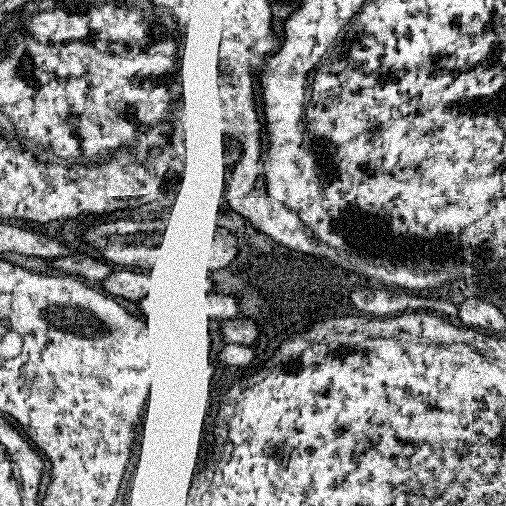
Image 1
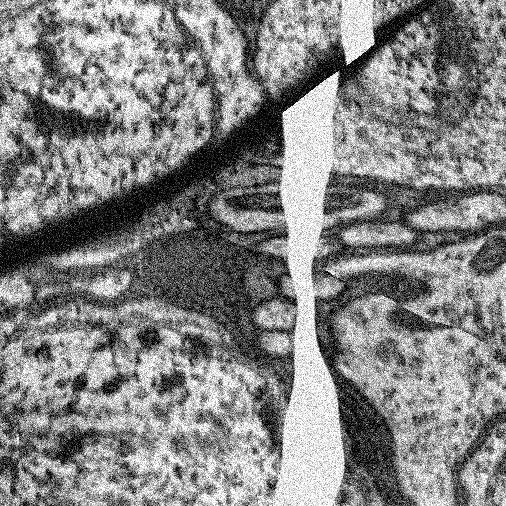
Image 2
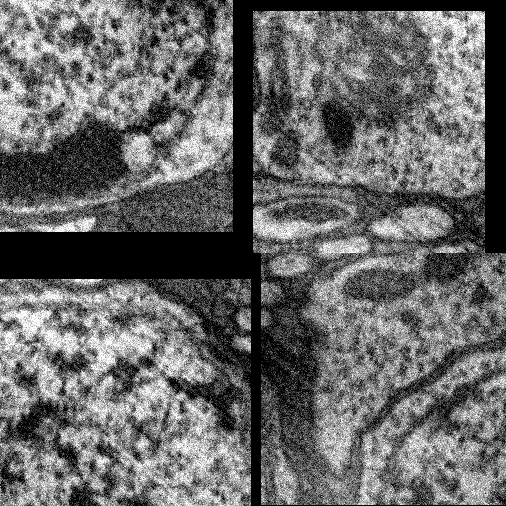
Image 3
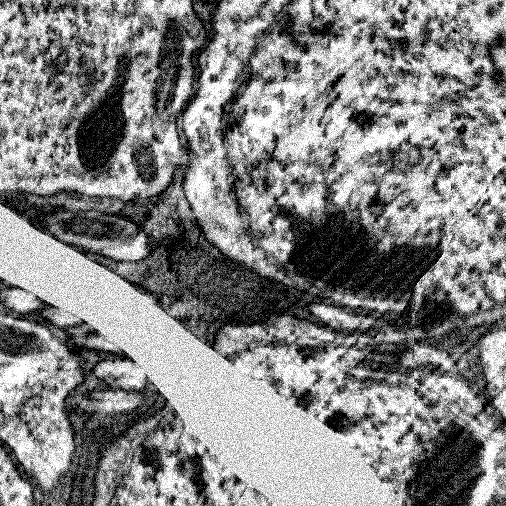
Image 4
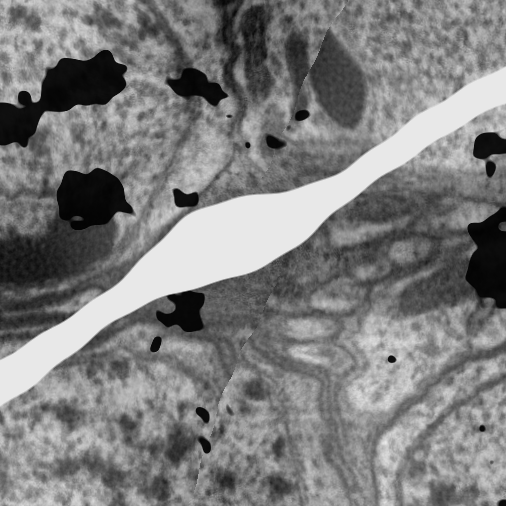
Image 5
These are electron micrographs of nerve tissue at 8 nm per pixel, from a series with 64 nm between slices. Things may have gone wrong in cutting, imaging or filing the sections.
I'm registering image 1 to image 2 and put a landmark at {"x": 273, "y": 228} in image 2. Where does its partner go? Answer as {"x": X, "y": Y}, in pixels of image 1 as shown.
{"x": 127, "y": 265}

